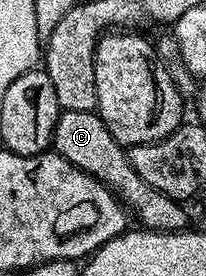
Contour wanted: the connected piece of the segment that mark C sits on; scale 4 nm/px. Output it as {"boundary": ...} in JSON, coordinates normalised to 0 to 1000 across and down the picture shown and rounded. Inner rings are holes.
{"boundary":[[[306,402],[262,460],[257,547],[350,587],[432,638],[456,638],[515,681],[529,681],[597,743],[675,797],[694,830],[733,841],[879,841],[908,822],[903,768],[869,728],[816,717],[777,688],[718,674],[660,616],[641,616],[617,540],[573,522],[529,482],[524,457],[476,420],[471,402]],[[650,764],[650,768],[646,768]]]}

